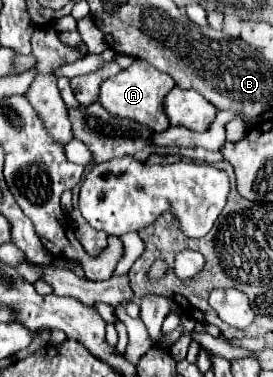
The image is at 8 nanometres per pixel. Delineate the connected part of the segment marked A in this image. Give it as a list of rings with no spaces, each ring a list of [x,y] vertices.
[[[134,61],[134,65],[126,71],[120,71],[116,77],[106,79],[100,85],[100,93],[98,93],[98,103],[114,117],[122,117],[122,119],[132,119],[136,123],[140,123],[142,127],[154,129],[154,131],[162,131],[168,129],[168,121],[166,115],[162,113],[162,97],[174,87],[174,79],[166,77],[166,73],[160,73],[158,69],[154,69],[150,63],[146,61]]]

